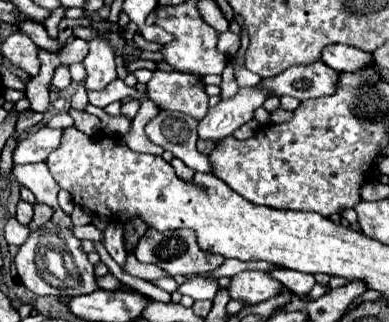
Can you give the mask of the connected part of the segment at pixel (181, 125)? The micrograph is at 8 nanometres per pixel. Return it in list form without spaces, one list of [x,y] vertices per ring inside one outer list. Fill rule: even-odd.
[[[163,112],[151,120],[151,126],[145,126],[149,140],[163,150],[169,150],[175,158],[183,160],[189,168],[197,172],[213,172],[209,156],[197,152],[197,120],[183,116],[183,112]]]

